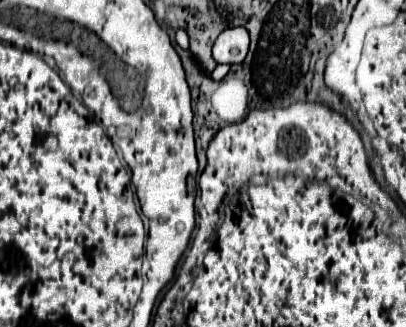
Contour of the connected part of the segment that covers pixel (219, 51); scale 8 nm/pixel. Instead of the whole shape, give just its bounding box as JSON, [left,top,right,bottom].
[212,28,250,64]

